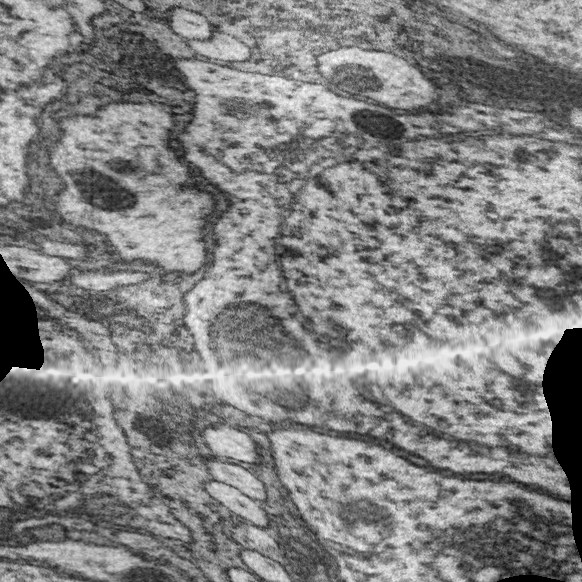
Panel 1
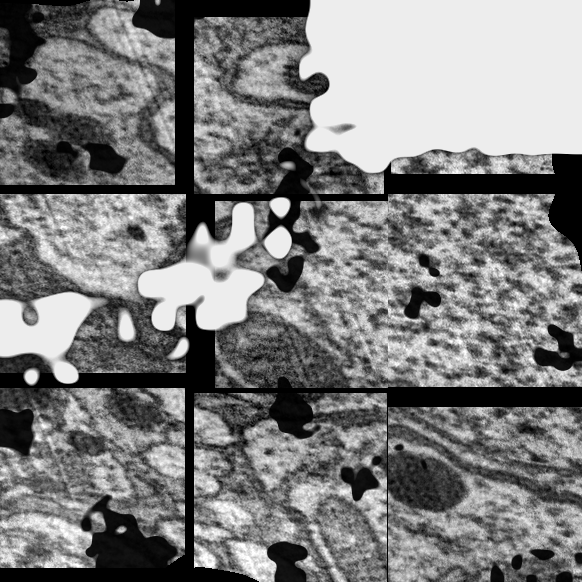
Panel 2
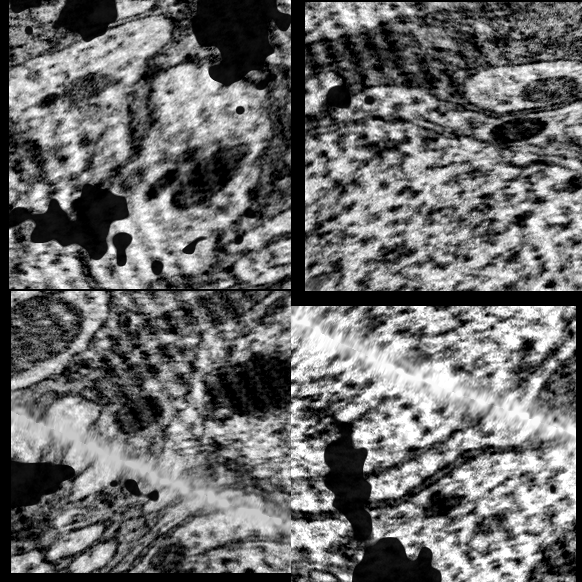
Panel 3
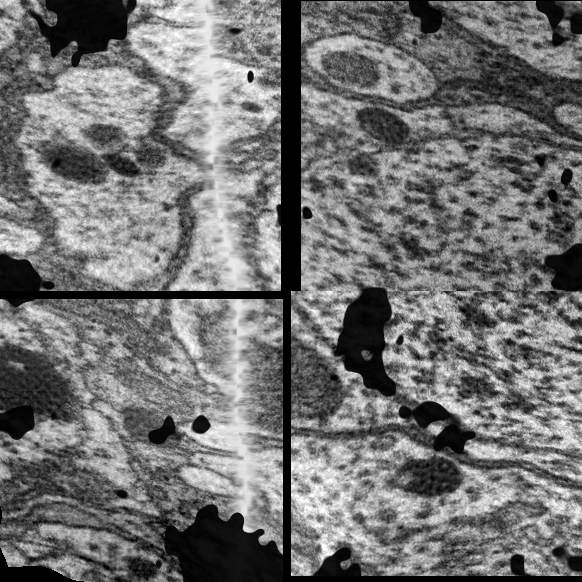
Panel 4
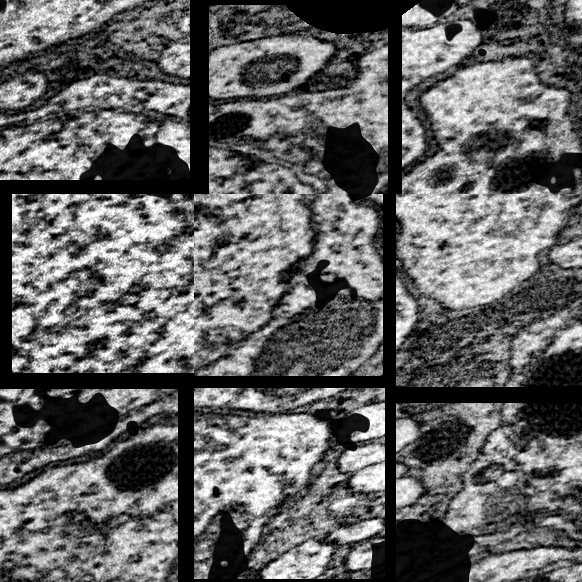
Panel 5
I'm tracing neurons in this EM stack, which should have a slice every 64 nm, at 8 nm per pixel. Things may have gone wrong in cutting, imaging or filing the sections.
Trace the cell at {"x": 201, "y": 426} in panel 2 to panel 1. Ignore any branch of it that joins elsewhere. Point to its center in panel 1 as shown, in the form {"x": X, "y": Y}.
{"x": 228, "y": 442}

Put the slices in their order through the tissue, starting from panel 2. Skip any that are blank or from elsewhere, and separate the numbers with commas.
2, 5, 4, 3, 1

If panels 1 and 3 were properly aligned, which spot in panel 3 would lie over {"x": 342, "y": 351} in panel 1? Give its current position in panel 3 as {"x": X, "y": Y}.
{"x": 521, "y": 367}

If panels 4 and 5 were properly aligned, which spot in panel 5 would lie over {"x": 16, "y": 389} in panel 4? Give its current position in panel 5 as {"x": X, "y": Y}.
{"x": 567, "y": 412}

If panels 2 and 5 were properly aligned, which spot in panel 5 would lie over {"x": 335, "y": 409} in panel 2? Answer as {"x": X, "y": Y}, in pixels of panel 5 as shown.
{"x": 241, "y": 401}

